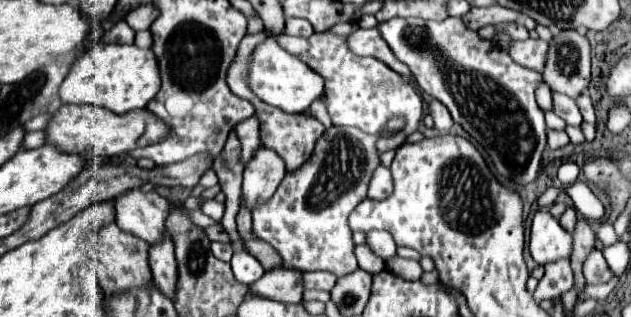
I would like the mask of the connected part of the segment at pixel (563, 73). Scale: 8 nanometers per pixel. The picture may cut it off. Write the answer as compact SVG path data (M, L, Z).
M556 30L542 70L544 82L576 98L590 82L590 42L578 30Z

